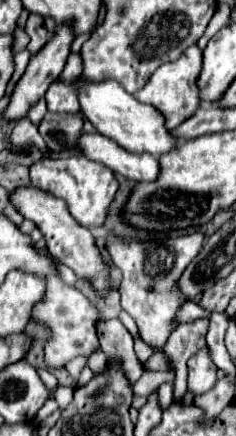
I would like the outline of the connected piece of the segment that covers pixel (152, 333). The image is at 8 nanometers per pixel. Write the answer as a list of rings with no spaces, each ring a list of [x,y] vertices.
[[[199,232],[177,238],[165,238],[163,242],[123,242],[113,234],[107,236],[107,250],[113,258],[113,264],[121,270],[121,306],[135,320],[141,338],[153,348],[153,354],[163,350],[171,332],[177,328],[175,316],[177,310],[183,306],[185,296],[181,294],[181,290],[177,290],[175,282],[189,266],[189,262],[199,254],[203,242],[205,236]]]

